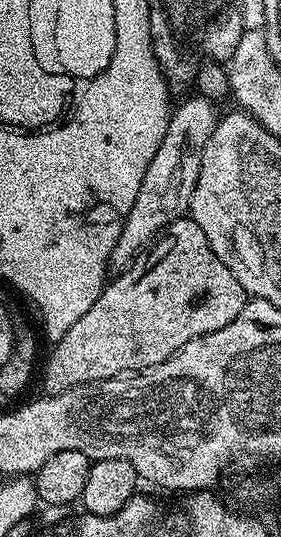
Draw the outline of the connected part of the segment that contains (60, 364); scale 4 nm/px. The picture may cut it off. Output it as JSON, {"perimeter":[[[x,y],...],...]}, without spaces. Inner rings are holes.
{"perimeter":[[[189,215],[165,226],[156,240],[133,258],[132,265],[116,276],[91,303],[91,311],[52,346],[53,354],[46,361],[44,358],[46,394],[155,367],[191,339],[227,327],[247,300],[239,279],[211,251],[203,227]]]}

